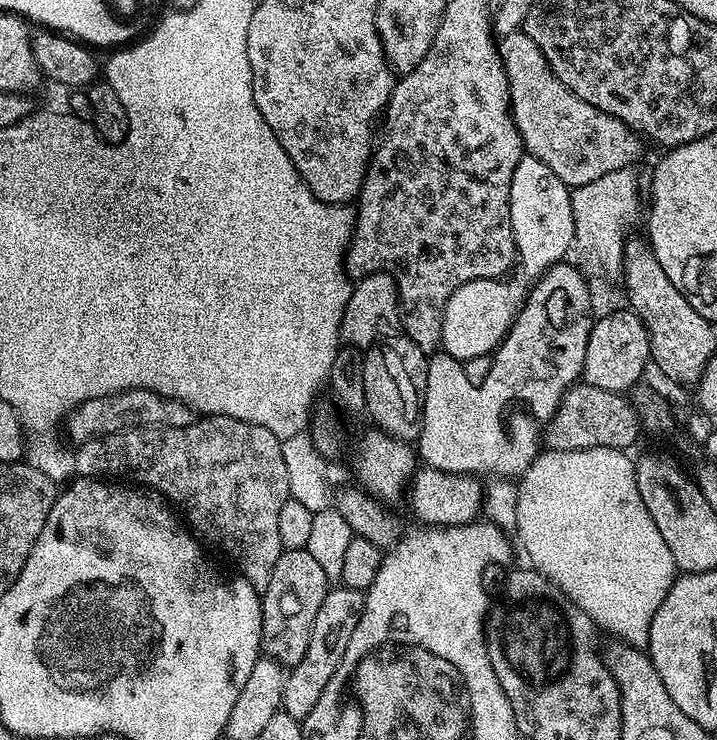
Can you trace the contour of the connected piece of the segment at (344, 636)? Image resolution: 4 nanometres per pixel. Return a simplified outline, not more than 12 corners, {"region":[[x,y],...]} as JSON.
{"region":[[329,587],[281,709],[301,722],[334,678],[364,592]]}

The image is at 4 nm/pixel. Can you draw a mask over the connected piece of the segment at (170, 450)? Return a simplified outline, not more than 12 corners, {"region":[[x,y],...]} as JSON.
{"region":[[238,418],[127,428],[80,478],[185,508],[258,590],[290,499],[281,441]]}

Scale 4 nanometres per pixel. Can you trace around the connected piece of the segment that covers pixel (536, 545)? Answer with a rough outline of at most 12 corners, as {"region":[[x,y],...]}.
{"region":[[619,448],[519,477],[527,563],[633,648],[674,555]]}

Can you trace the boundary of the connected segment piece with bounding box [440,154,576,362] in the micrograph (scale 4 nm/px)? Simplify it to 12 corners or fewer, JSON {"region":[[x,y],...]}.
{"region":[[527,154],[510,178],[518,272],[450,294],[440,348],[495,353],[529,282],[576,243],[572,189]]}

